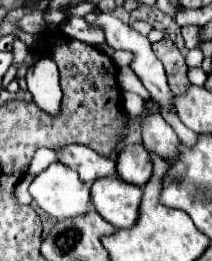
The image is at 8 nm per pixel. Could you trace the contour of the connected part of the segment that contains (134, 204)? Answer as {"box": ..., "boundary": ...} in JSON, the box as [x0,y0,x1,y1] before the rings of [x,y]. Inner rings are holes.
{"box":[91,176,143,230],"boundary":[[[113,176],[91,184],[91,202],[95,210],[117,230],[131,228],[139,218],[143,190]]]}

